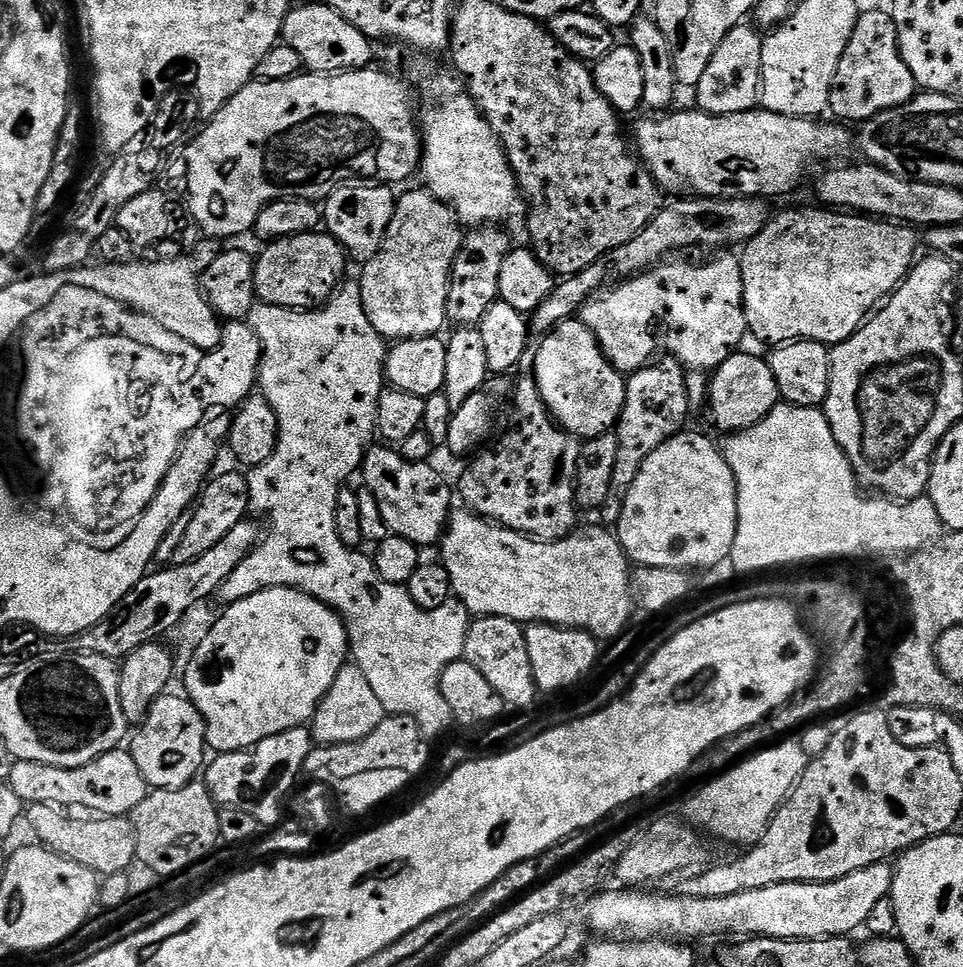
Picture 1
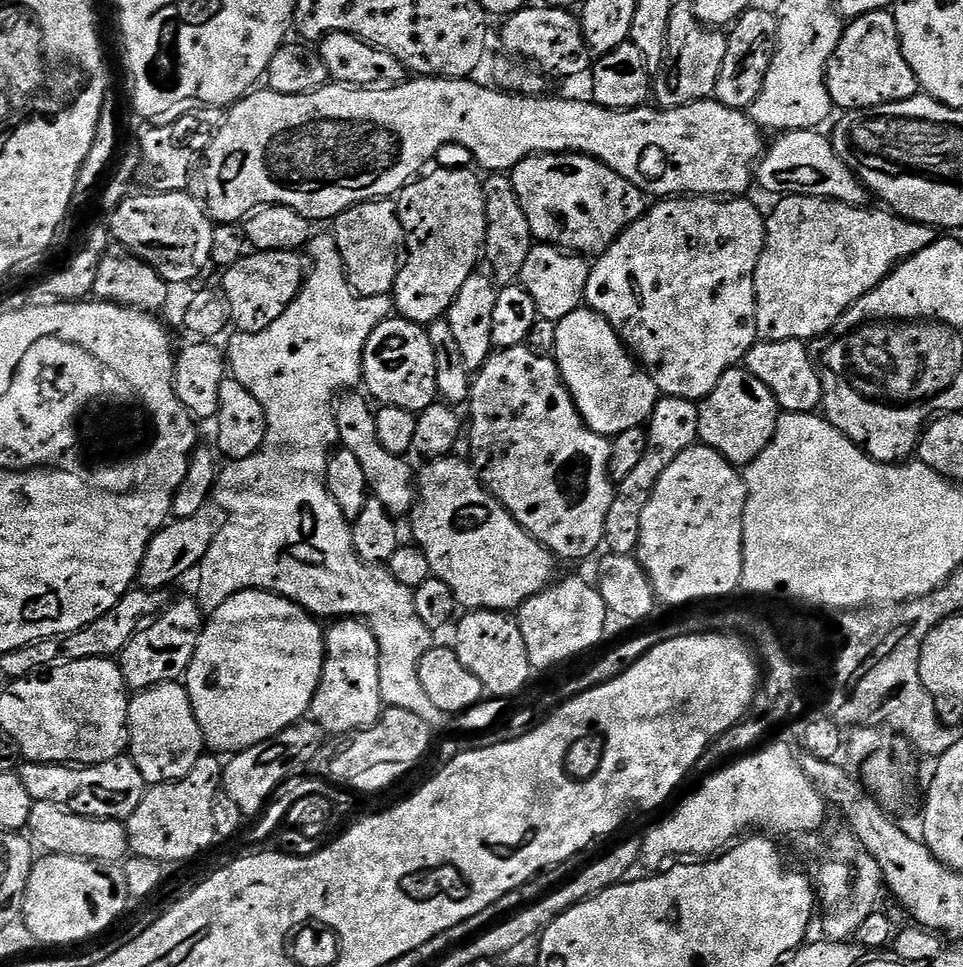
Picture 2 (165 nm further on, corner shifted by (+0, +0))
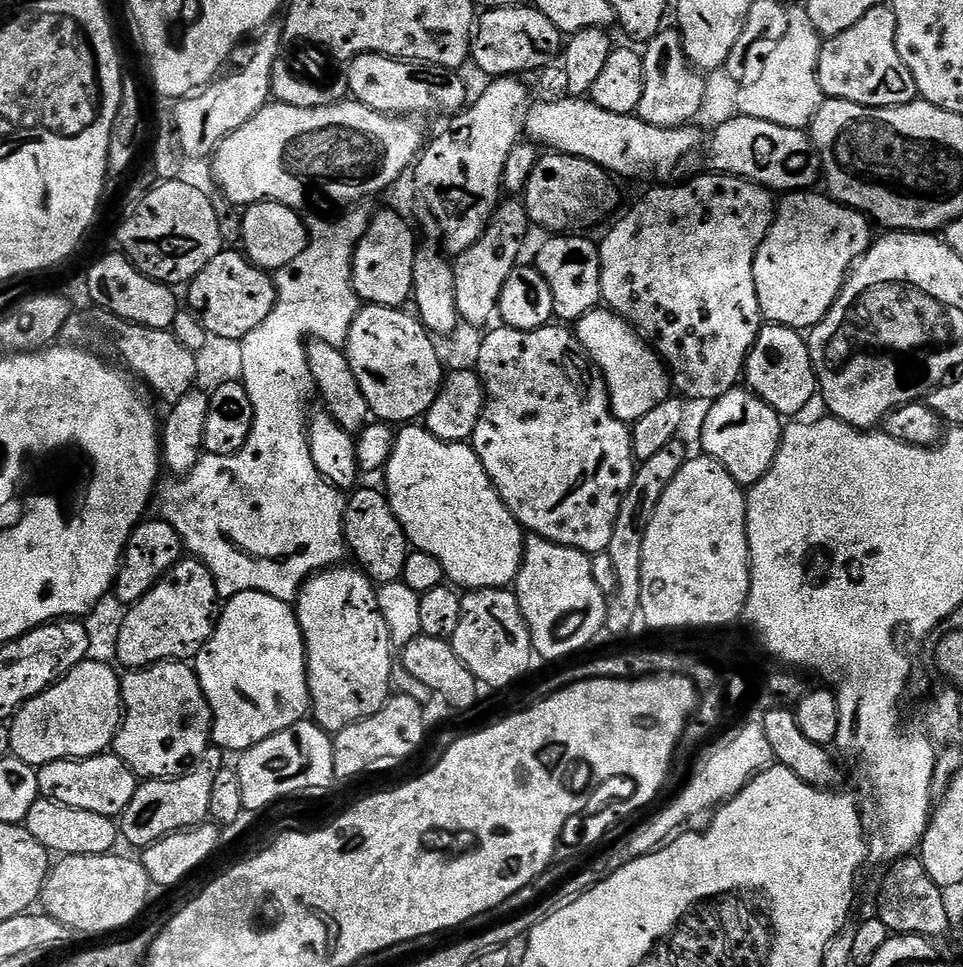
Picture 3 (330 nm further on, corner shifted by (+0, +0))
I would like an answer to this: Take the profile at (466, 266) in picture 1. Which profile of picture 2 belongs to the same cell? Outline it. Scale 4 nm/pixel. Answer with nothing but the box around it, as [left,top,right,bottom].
[483,174,534,285]

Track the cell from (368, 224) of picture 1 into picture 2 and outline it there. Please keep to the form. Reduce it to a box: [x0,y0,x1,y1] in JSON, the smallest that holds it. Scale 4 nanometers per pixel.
[334,198,405,296]

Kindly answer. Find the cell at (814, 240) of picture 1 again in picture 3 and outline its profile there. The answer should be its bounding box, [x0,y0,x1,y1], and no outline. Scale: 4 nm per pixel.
[754,190,874,330]

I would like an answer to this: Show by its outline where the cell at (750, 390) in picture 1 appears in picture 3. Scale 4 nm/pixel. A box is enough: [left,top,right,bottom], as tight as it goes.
[700,386,786,486]

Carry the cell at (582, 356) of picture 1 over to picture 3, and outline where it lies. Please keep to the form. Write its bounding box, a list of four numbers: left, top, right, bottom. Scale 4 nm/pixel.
[575,308,672,424]

